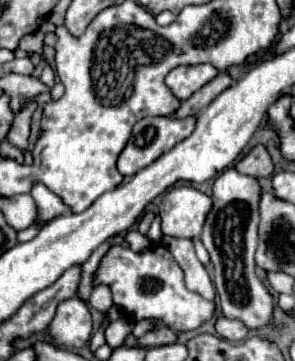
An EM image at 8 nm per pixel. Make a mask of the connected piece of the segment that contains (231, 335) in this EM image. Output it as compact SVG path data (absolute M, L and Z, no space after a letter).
M219 317L215 321L215 331L231 343L239 343L247 337L247 327L241 321L231 321L231 319L225 319L225 317Z

